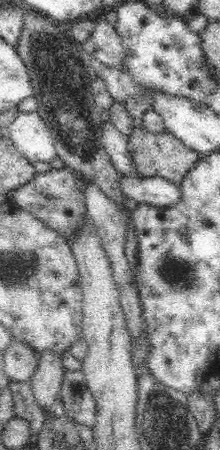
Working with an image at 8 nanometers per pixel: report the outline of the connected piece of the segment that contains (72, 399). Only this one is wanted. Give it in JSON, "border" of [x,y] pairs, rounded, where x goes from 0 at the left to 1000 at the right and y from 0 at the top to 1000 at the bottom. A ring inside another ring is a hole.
{"border":[[[373,820],[286,827],[282,867],[268,887],[286,893],[295,922],[341,944],[432,947],[441,902]]]}

